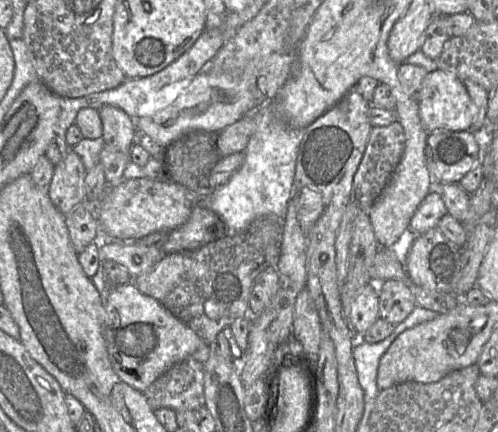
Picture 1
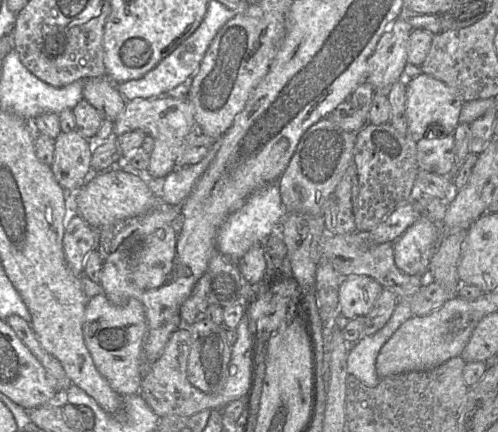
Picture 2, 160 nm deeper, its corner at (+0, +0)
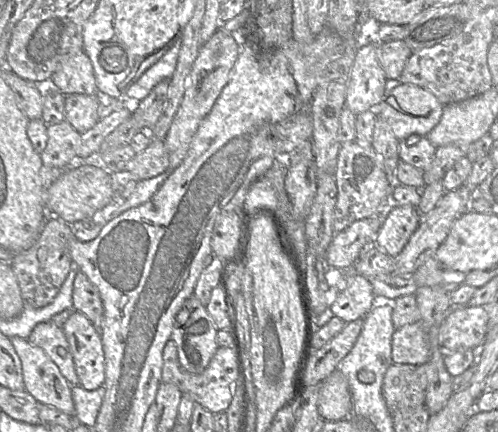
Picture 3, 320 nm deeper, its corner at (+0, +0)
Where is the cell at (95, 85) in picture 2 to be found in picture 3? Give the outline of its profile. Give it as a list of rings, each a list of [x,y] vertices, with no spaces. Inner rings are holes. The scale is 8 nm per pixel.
[[[84,50],[65,60],[50,81],[65,96],[73,93],[100,95],[92,62]]]

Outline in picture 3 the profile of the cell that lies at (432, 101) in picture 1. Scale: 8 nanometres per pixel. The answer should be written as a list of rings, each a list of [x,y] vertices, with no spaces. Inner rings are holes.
[[[402,83],[385,93],[375,111],[401,141],[412,134],[425,137],[439,123],[443,108],[431,92],[415,84]]]

